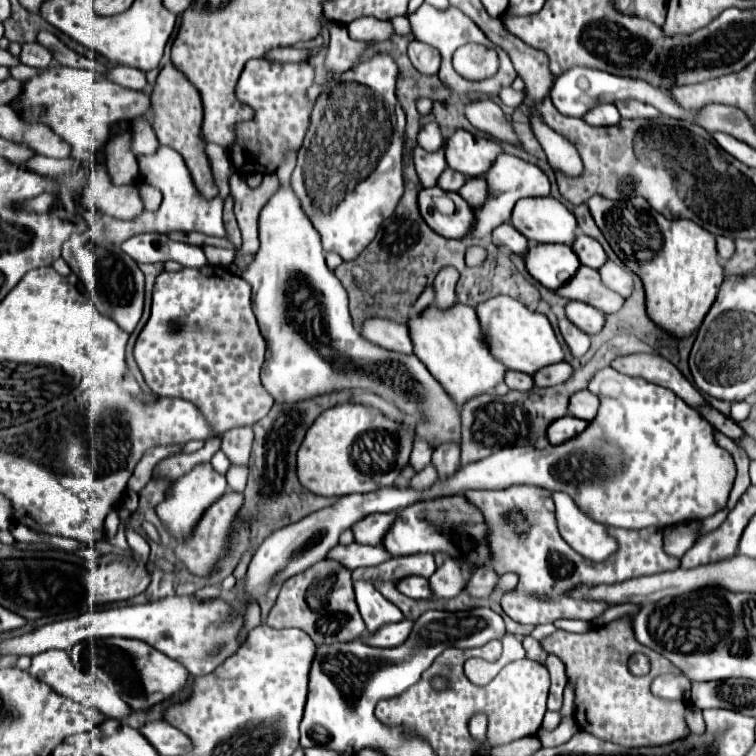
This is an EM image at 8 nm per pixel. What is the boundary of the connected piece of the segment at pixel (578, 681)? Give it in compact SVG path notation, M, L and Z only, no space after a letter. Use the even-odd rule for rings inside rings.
M623 616L613 620L601 628L591 628L585 634L573 634L565 630L557 630L547 636L543 642L547 654L559 656L565 664L567 680L573 682L575 692L575 718L581 730L625 746L625 748L641 748L641 746L665 746L669 742L687 738L691 734L685 722L685 708L689 702L685 700L661 700L651 694L649 686L653 676L661 674L681 674L667 658L645 648L637 642L633 634L633 616ZM641 652L651 658L651 672L647 676L633 676L627 668L629 656Z

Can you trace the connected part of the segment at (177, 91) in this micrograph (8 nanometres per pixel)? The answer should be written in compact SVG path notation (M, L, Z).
M171 62L165 64L165 68L159 72L157 82L153 86L151 114L153 114L151 124L153 124L153 130L157 134L159 144L177 150L183 156L183 160L185 160L185 164L187 164L187 168L193 176L195 186L199 188L199 192L205 198L215 198L219 194L219 188L215 184L211 162L209 162L209 156L205 154L205 140L203 140L203 134L201 134L201 124L203 124L201 94L187 80L187 76L183 72L179 72Z

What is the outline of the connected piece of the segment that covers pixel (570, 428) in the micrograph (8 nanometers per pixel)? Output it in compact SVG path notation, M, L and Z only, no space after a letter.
M573 416L559 418L559 420L551 422L549 428L547 428L549 444L561 444L561 442L573 438L575 434L579 434L585 428L587 428L587 422L585 420L579 420L579 418L573 418Z

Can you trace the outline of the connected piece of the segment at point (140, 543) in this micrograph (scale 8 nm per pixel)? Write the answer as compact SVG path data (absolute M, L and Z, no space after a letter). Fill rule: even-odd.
M129 528L125 534L127 534L127 542L129 542L131 550L135 550L139 556L147 558L149 556L149 544L147 544L147 540L139 532L135 532L133 528Z

